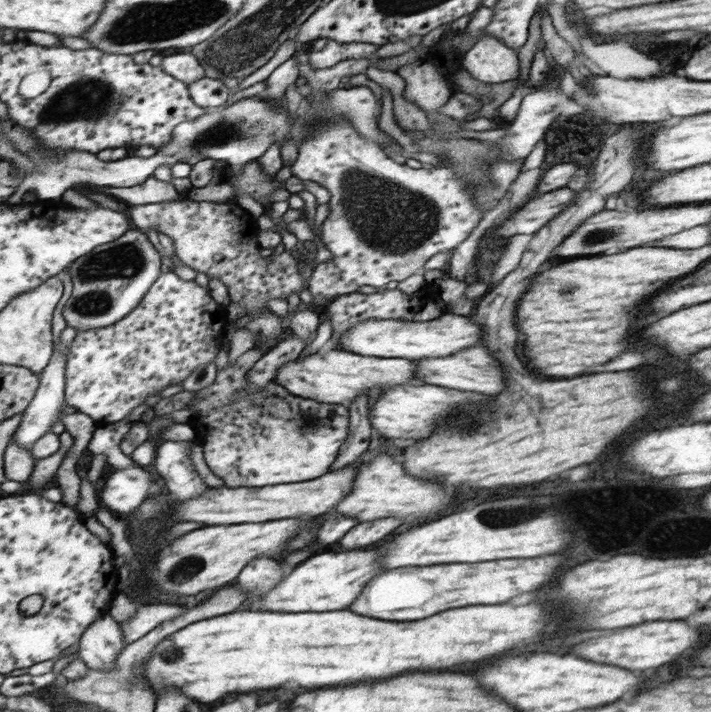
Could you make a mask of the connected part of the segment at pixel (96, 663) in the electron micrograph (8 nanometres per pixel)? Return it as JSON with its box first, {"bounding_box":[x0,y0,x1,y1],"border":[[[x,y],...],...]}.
{"bounding_box":[79,612,128,671],"border":[[[106,612],[82,637],[79,656],[90,669],[114,671],[116,659],[128,646],[125,640],[123,626],[120,622],[116,622],[116,618],[112,618],[109,612]]]}

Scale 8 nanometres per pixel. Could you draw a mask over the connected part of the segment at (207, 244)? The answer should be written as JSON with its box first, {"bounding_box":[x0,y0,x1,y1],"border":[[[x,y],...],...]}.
{"bounding_box":[129,161,305,314],"border":[[[257,161],[249,162],[236,176],[237,180],[232,180],[231,190],[234,190],[234,198],[226,200],[226,202],[210,202],[210,201],[194,201],[191,198],[186,200],[176,200],[176,202],[162,202],[158,204],[146,204],[129,207],[129,216],[133,219],[135,228],[144,232],[150,229],[155,229],[156,232],[167,234],[174,240],[176,254],[187,265],[196,271],[204,272],[210,278],[216,277],[222,280],[228,287],[230,298],[239,306],[245,306],[248,310],[247,314],[254,314],[256,310],[264,308],[268,298],[282,298],[287,300],[288,295],[292,292],[300,294],[305,288],[305,276],[302,275],[298,268],[298,257],[296,254],[285,250],[278,261],[268,260],[260,255],[261,246],[257,240],[259,229],[256,228],[256,223],[249,213],[242,208],[237,197],[242,192],[247,192],[257,202],[263,204],[264,202],[271,202],[272,193],[277,188],[284,188],[284,183],[279,182],[277,174],[266,174],[261,170],[261,164]]]}

